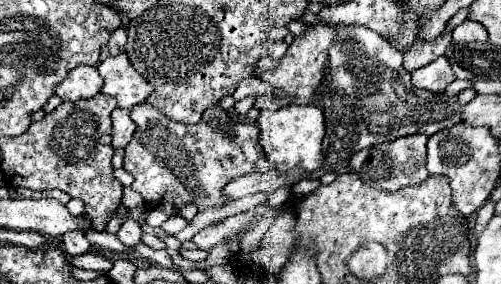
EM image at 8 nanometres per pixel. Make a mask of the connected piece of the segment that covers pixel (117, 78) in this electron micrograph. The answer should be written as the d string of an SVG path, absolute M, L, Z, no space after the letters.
M126 53L110 55L98 65L98 71L104 79L102 93L114 97L120 107L134 107L154 91L152 85L130 65Z

